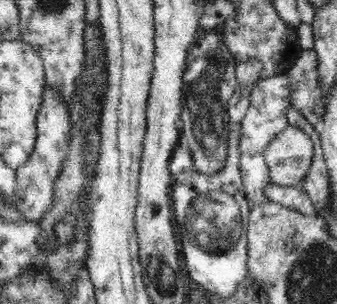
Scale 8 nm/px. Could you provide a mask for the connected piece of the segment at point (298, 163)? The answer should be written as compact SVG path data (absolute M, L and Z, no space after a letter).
M288 125L264 151L271 181L283 187L299 186L313 154L312 139L298 127Z

